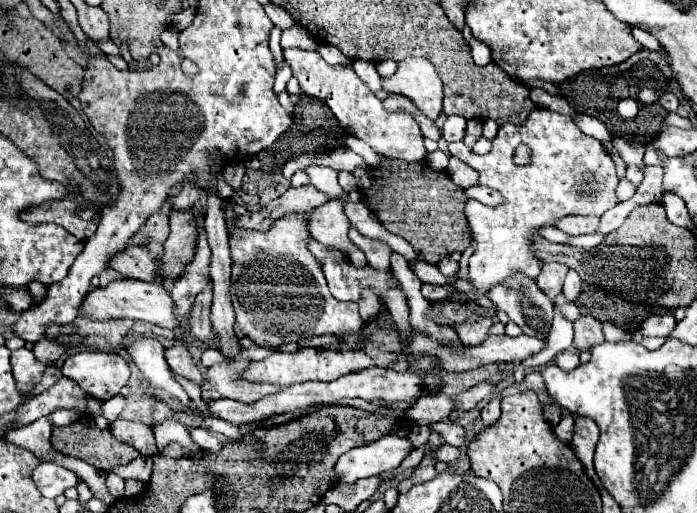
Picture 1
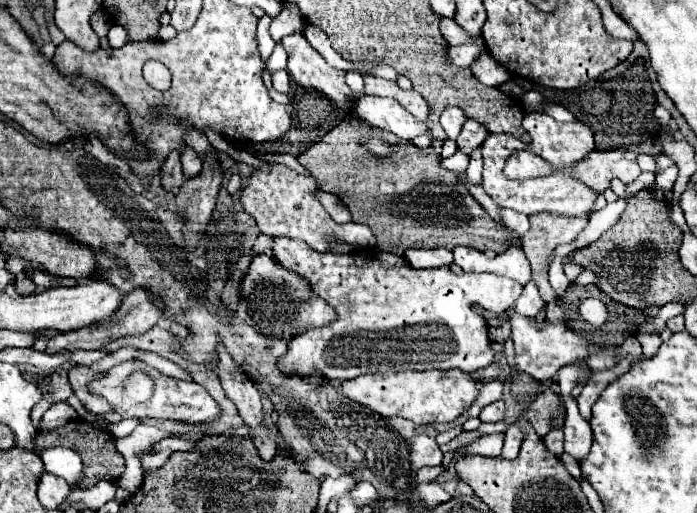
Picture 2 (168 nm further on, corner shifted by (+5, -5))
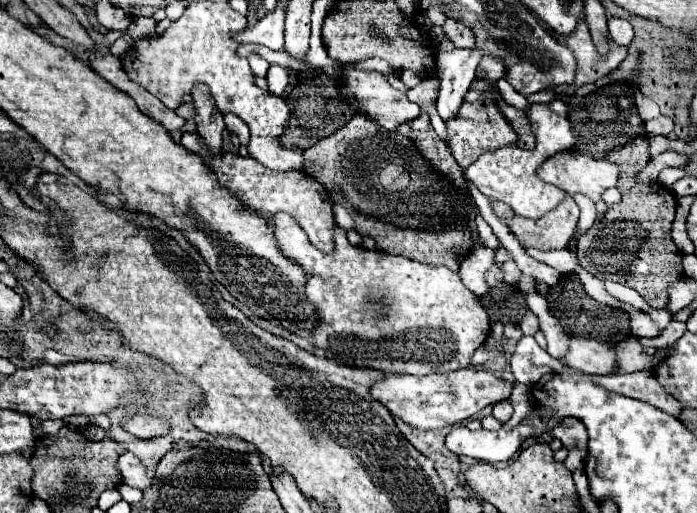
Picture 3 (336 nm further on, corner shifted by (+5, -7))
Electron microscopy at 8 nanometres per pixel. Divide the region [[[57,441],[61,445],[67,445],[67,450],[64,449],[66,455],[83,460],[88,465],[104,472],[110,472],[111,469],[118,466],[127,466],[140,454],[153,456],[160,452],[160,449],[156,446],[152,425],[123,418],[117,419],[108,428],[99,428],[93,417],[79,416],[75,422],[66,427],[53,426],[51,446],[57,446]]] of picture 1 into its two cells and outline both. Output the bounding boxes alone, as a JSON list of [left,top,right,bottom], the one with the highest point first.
[[51,415,140,472],[108,418,160,456]]

